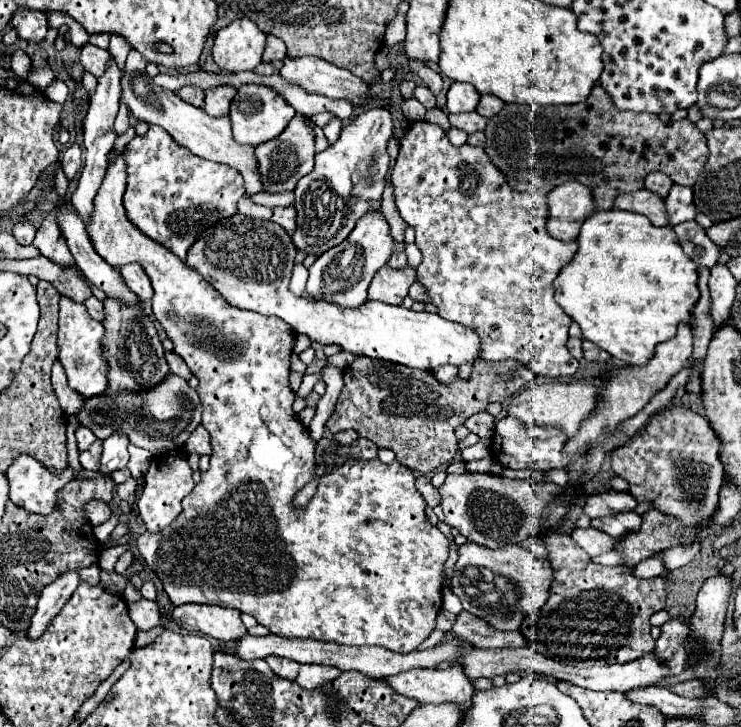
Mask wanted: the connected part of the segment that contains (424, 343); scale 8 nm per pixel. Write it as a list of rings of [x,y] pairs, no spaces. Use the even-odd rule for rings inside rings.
[[[237,214],[205,230],[189,250],[185,264],[195,268],[231,306],[277,316],[297,334],[307,334],[319,344],[339,344],[343,350],[355,354],[419,370],[433,370],[441,364],[459,368],[461,364],[473,364],[481,358],[481,340],[477,332],[437,314],[413,312],[405,306],[389,306],[383,302],[365,302],[361,308],[351,310],[291,294],[287,286],[295,254],[297,250],[281,226],[271,220],[265,222]]]

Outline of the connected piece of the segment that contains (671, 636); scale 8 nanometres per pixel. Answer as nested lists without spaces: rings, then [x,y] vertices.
[[[671,618],[661,626],[661,636],[657,638],[655,654],[659,660],[665,660],[673,672],[681,672],[687,664],[687,652],[683,642],[687,640],[685,622],[681,618]]]

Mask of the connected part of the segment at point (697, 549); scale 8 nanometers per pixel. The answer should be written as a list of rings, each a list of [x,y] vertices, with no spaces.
[[[689,544],[689,546],[673,546],[665,550],[665,566],[667,570],[675,570],[681,566],[687,566],[695,558],[699,558],[703,546],[701,544]]]

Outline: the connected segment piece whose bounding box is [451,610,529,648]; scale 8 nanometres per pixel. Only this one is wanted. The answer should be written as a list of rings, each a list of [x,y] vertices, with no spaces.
[[[461,612],[455,618],[455,624],[451,628],[453,636],[457,636],[459,640],[471,644],[478,648],[505,648],[505,646],[529,646],[529,642],[525,640],[525,636],[521,636],[519,630],[515,632],[497,632],[497,630],[487,630],[485,620],[469,614],[469,612]]]

